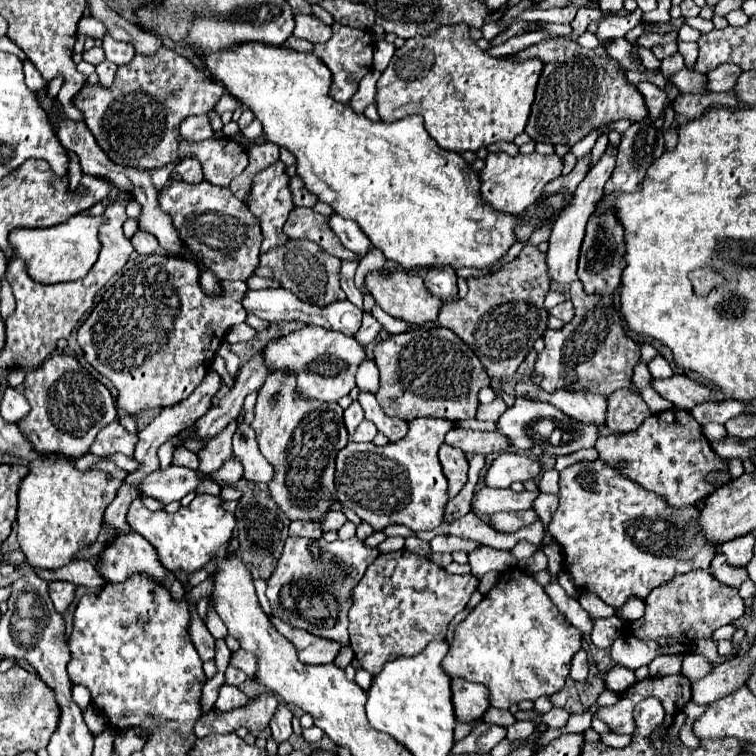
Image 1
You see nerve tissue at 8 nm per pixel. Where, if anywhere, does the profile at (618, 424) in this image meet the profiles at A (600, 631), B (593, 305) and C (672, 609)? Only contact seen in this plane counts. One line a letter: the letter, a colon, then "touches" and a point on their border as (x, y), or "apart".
A: apart
B: touches (616, 390)
C: apart

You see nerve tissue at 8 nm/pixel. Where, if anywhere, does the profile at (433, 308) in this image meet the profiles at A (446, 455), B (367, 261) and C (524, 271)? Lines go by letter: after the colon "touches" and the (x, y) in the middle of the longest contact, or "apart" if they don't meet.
A: apart
B: touches (369, 273)
C: touches (439, 313)

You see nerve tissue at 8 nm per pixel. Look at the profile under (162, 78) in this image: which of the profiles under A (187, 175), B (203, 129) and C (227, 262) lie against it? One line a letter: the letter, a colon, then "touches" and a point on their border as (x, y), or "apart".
A: touches (199, 164)
B: touches (189, 139)
C: touches (214, 184)

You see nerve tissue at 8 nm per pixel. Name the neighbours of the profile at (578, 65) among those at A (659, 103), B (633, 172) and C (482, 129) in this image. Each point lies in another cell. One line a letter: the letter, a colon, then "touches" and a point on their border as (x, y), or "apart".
A: touches (643, 99)
B: touches (640, 121)
C: touches (530, 58)

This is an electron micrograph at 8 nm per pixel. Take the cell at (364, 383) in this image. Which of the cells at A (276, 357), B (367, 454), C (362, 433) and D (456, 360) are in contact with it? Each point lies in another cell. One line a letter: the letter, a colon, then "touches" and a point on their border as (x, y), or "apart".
A: touches (356, 371)
B: apart
C: apart
D: touches (378, 376)

